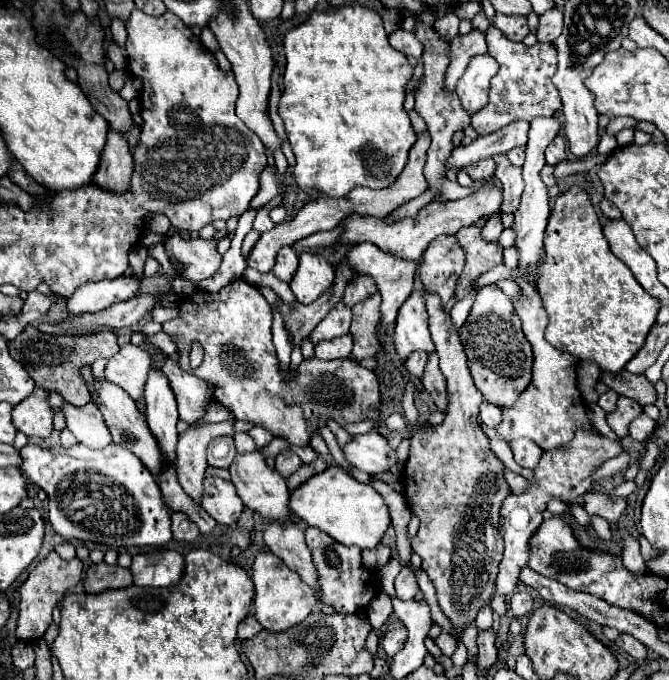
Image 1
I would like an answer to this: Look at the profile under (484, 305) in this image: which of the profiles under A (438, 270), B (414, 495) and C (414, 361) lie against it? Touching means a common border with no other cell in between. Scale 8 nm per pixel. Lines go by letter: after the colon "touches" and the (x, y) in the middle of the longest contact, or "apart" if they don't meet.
A: apart
B: touches (468, 367)
C: apart

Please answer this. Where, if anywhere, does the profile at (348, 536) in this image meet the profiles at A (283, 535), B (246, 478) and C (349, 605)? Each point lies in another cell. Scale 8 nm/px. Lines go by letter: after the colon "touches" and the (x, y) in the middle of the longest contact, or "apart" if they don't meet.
A: touches (299, 519)
B: touches (288, 504)
C: touches (334, 537)

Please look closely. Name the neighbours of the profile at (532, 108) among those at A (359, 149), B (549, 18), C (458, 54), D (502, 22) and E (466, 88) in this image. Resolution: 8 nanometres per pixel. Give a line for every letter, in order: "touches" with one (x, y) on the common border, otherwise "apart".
A: apart
B: touches (545, 42)
C: touches (486, 43)
D: touches (505, 35)
E: touches (489, 82)

